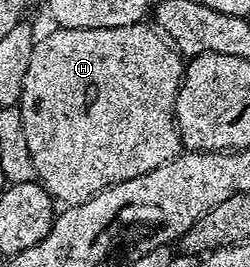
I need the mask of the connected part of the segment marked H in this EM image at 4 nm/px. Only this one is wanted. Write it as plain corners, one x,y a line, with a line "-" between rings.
138,24
129,27
89,28
88,30
64,30
55,28
52,34
47,34
44,38
42,35
42,37
36,41
35,47
33,48
33,56
29,56
29,72
25,72
25,84
23,85
23,91
17,103
17,109
23,121
23,127
25,128
25,140
29,143
29,152
33,155
33,168
35,169
38,181
48,190
48,192
50,192
56,203
76,206
85,200
89,200
93,196
97,196
102,190
108,190
113,184
121,184
125,180
133,180
133,176
145,176
145,172
153,172
153,168
161,168
161,164
173,160
180,154
181,143
179,141
179,126
175,122
175,101
179,95
179,86
183,82
185,59
183,55
163,37
158,29
152,28
150,25
148,26
149,27
147,27
147,24

